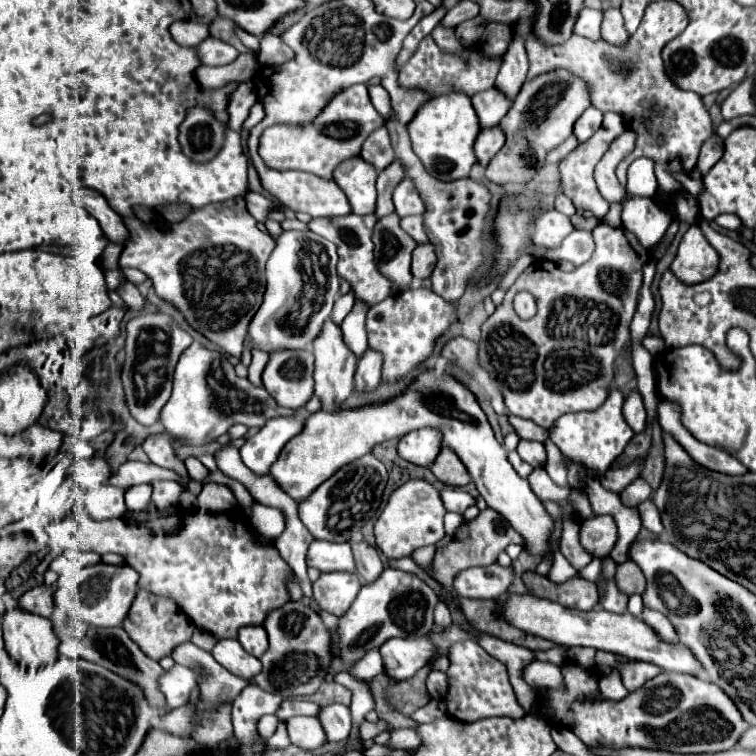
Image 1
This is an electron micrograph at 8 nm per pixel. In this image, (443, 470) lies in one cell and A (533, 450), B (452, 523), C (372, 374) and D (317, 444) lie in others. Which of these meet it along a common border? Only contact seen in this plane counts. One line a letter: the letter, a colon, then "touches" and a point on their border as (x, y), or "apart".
A: apart
B: apart
C: apart
D: touches (459, 458)

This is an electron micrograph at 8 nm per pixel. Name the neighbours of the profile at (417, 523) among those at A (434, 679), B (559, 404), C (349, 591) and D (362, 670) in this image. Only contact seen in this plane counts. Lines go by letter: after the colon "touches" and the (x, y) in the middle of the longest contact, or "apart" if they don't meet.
A: apart
B: apart
C: apart
D: apart

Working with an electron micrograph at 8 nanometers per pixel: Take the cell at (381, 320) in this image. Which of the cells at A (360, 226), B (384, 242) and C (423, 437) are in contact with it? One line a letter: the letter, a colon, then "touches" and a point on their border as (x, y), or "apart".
A: touches (381, 301)
B: touches (402, 291)
C: apart

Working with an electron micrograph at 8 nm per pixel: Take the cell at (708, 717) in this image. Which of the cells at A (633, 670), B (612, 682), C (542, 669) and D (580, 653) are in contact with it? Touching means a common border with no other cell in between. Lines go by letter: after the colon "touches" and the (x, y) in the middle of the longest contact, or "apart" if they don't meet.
A: touches (645, 681)
B: touches (609, 698)
C: touches (561, 680)
D: touches (581, 664)

